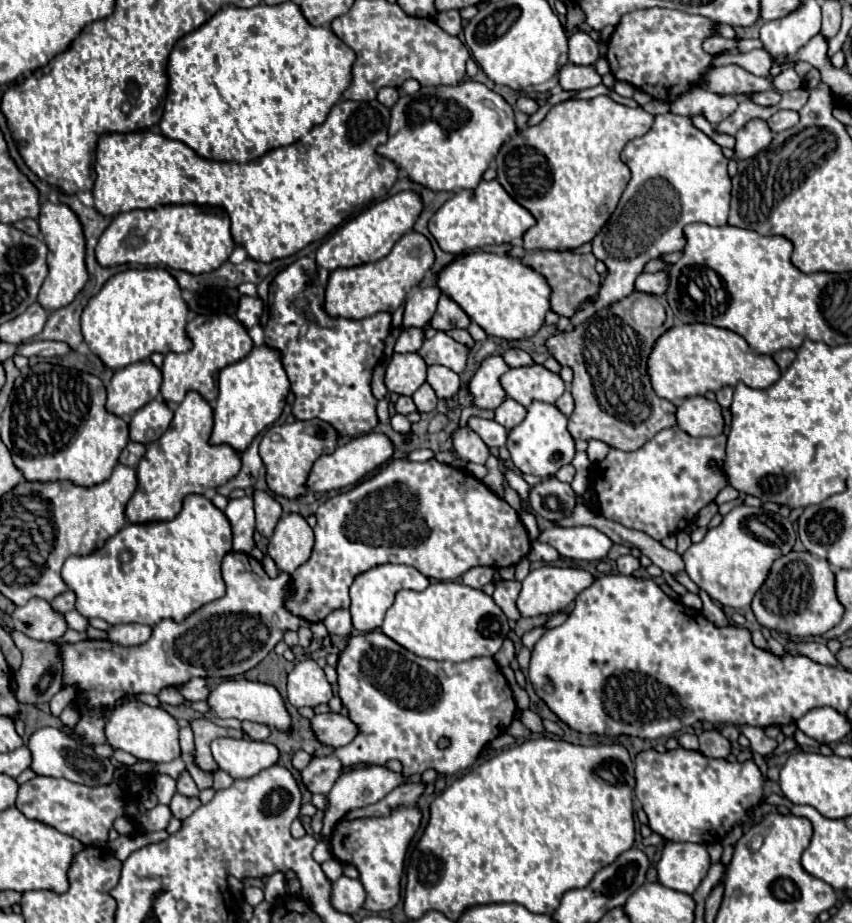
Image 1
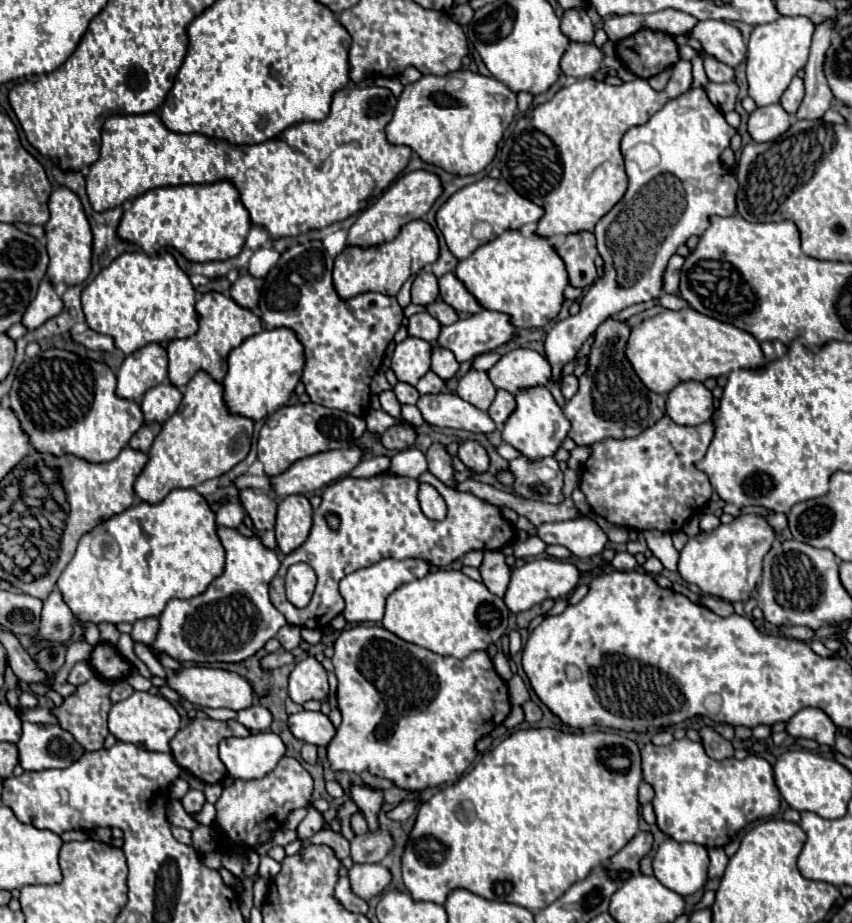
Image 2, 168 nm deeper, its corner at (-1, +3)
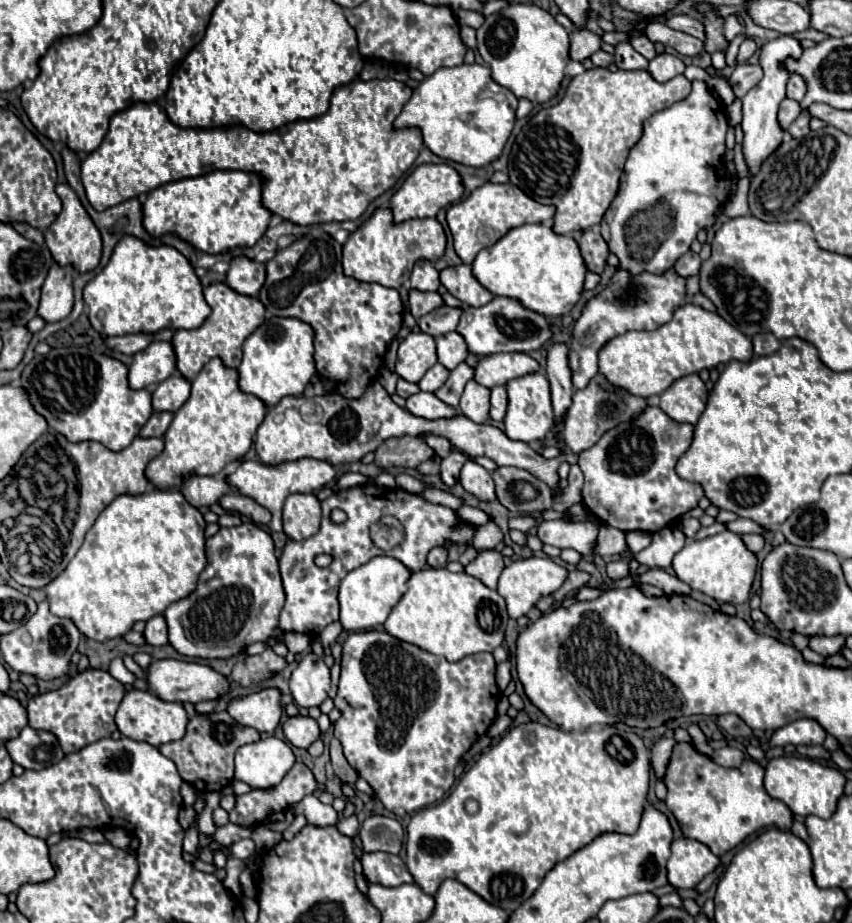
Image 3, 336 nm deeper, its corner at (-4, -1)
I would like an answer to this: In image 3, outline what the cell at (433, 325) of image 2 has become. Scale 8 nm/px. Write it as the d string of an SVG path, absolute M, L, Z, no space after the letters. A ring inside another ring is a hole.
M447 305L423 315L417 323L419 323L419 329L431 337L441 337L445 333L451 333L455 331L457 323L459 323L459 317L461 317L461 311L459 309L451 309Z

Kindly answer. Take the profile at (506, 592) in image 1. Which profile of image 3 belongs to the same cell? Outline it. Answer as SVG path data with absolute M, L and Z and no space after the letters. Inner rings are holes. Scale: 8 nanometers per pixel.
M481 551L477 555L477 559L465 567L465 573L483 581L483 585L487 585L489 589L495 589L495 585L499 581L499 573L503 569L505 569L505 563L503 563L503 555L499 551Z

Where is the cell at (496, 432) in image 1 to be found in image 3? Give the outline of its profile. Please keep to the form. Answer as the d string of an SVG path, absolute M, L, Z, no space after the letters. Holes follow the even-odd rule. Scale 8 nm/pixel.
M417 393L417 395L411 395L407 399L407 409L415 415L415 417L421 417L421 419L429 419L429 421L435 421L435 419L447 419L447 417L459 417L461 413L443 403L441 399L437 399L433 393Z

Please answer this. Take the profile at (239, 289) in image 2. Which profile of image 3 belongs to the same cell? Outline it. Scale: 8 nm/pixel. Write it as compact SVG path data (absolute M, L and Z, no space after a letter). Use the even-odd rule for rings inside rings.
M235 257L227 273L227 285L247 297L257 297L265 281L265 265L247 257Z

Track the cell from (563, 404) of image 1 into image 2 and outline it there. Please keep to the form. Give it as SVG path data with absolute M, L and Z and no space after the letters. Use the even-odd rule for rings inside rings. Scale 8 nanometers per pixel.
M566 375L564 381L562 381L562 395L564 395L564 399L566 401L572 399L576 395L576 391L578 391L578 377L576 375Z

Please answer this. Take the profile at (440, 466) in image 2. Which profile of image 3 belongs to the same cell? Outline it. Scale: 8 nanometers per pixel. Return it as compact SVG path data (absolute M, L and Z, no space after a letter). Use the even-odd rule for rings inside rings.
M389 437L375 451L375 465L383 469L391 467L417 467L433 457L433 449L419 437Z

